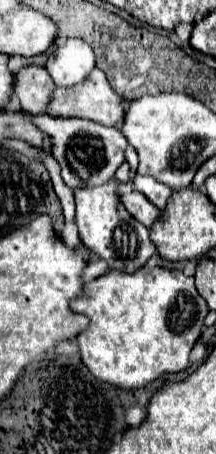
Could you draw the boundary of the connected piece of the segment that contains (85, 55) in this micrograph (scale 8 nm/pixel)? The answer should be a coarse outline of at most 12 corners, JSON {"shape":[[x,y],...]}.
{"shape":[[62,38],[46,68],[56,86],[82,82],[96,66],[94,48]]}

